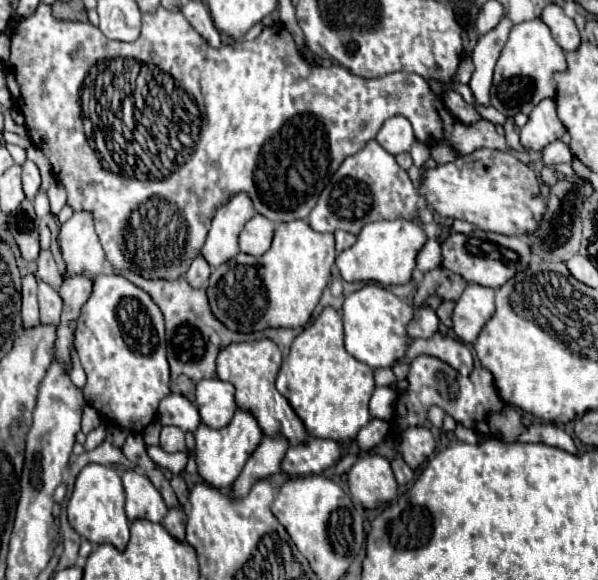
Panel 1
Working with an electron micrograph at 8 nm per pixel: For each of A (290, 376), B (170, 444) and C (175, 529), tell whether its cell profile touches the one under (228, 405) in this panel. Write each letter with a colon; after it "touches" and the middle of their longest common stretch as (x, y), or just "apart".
A: apart
B: apart
C: apart

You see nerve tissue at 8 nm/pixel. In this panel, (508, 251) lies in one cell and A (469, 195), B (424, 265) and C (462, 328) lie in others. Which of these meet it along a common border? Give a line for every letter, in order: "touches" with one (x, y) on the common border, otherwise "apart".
A: touches (499, 233)
B: touches (441, 255)
C: touches (483, 285)

